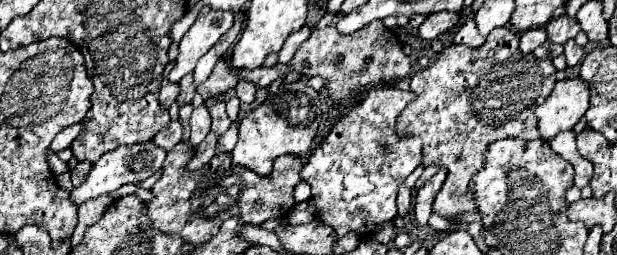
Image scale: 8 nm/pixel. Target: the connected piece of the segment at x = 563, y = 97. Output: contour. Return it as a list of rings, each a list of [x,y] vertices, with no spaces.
[[[565,78],[555,82],[553,92],[547,100],[537,106],[537,130],[543,140],[553,140],[563,130],[573,130],[573,126],[583,118],[589,108],[589,88],[583,80]]]

